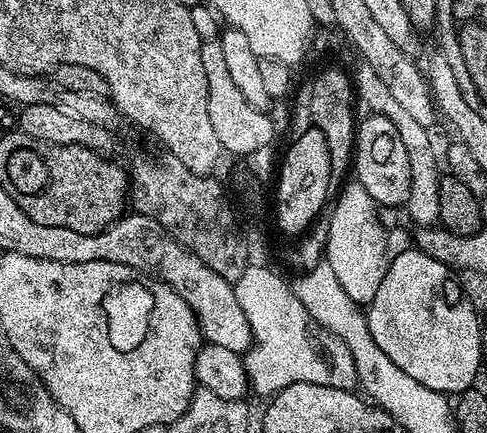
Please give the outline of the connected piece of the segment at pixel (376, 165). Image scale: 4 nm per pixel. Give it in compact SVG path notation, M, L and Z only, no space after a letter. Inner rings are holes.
M367 114L367 117L360 119L357 124L353 153L354 179L365 190L369 190L369 198L373 198L375 203L384 209L395 208L406 205L409 198L409 186L411 185L411 175L409 174L409 154L405 154L405 142L401 142L401 134L397 134L397 126L389 122L389 118Z

